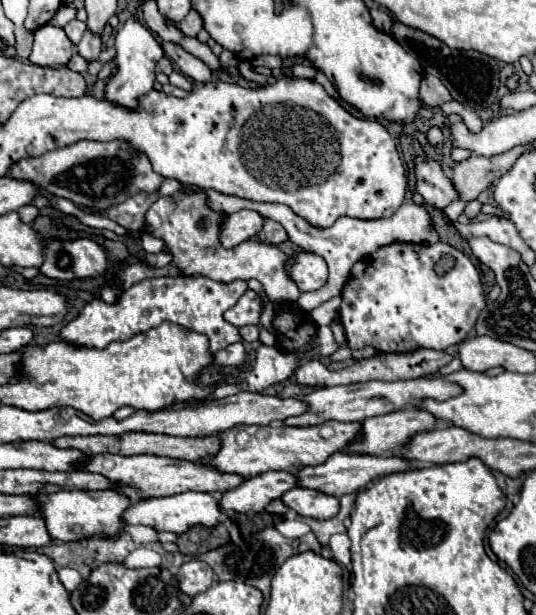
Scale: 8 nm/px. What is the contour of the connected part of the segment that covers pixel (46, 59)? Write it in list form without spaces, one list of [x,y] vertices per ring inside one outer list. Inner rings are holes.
[[[46,24],[34,32],[34,46],[28,60],[38,66],[68,64],[74,52],[76,52],[74,44],[70,44],[70,38],[66,36],[66,32],[58,26]]]

